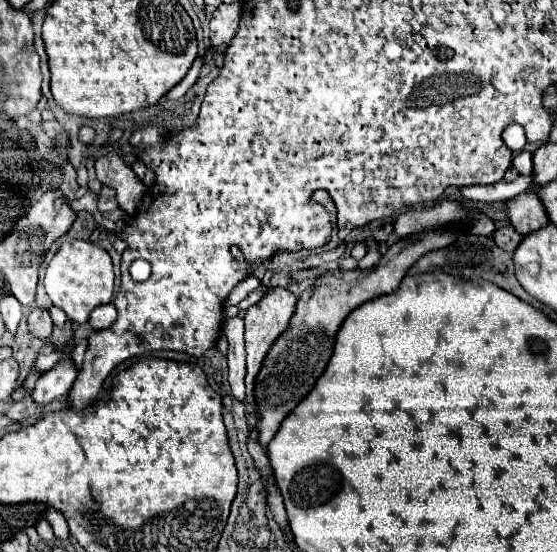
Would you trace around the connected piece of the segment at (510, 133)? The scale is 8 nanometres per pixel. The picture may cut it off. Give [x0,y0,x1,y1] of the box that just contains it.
[503,125,527,151]

